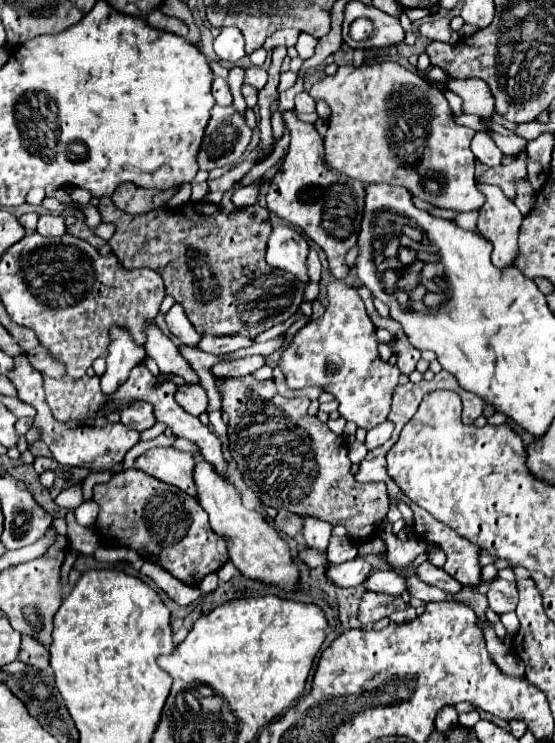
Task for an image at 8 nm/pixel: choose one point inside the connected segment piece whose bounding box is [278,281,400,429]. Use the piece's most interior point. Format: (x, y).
(339, 351)

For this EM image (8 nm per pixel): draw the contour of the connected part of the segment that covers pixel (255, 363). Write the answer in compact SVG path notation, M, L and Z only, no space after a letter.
M252 355L252 357L244 357L244 359L236 359L236 361L226 361L226 363L216 363L210 373L218 379L230 379L230 377L242 377L248 375L256 369L260 369L264 365L264 357L262 355Z

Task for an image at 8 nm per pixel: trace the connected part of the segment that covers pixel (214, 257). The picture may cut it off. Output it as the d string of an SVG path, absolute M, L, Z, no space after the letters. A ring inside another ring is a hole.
M102 197L98 203L98 211L102 215L102 221L114 223L118 229L114 237L108 241L112 253L118 257L120 265L124 269L136 269L136 267L148 267L162 275L166 293L180 303L194 325L194 329L200 335L244 335L244 337L258 337L262 331L284 323L292 315L298 313L298 307L302 303L304 295L304 283L288 273L288 271L268 271L266 263L266 239L270 237L270 217L264 207L250 205L234 215L226 215L218 205L212 203L186 203L176 209L160 207L146 215L126 215L124 211L118 211L110 197ZM128 229L146 229L136 231L128 237Z

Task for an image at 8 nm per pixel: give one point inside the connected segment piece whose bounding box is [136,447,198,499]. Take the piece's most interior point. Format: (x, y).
(174, 467)

